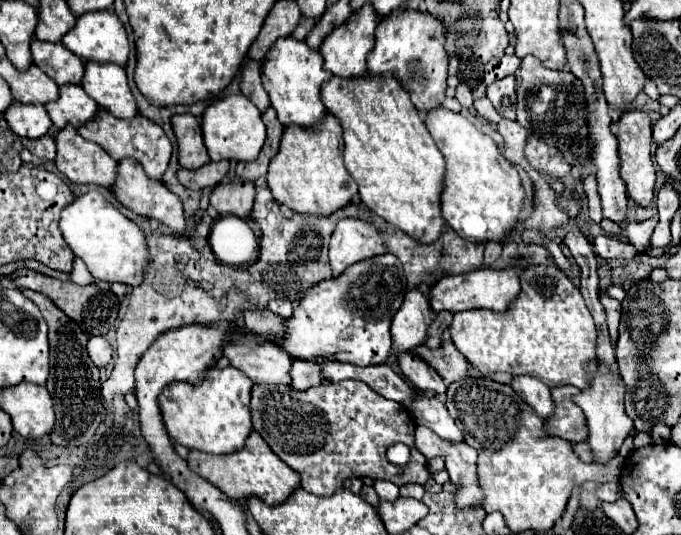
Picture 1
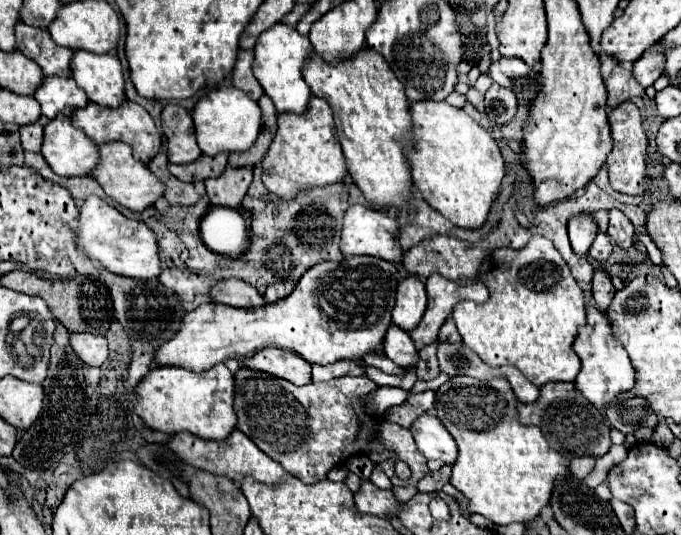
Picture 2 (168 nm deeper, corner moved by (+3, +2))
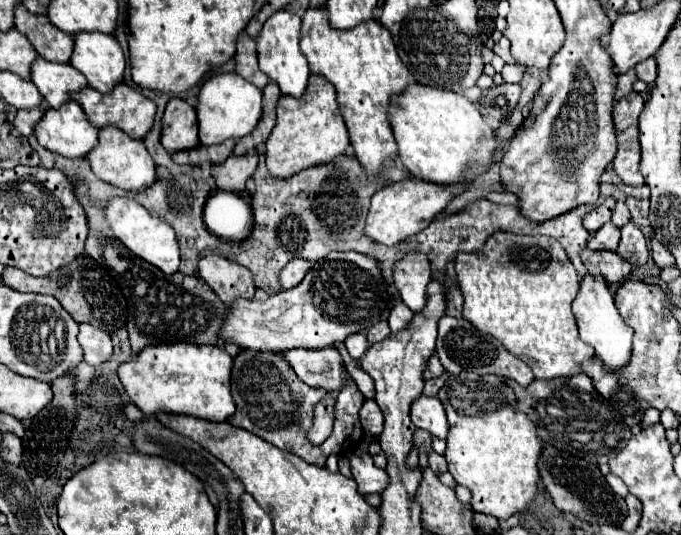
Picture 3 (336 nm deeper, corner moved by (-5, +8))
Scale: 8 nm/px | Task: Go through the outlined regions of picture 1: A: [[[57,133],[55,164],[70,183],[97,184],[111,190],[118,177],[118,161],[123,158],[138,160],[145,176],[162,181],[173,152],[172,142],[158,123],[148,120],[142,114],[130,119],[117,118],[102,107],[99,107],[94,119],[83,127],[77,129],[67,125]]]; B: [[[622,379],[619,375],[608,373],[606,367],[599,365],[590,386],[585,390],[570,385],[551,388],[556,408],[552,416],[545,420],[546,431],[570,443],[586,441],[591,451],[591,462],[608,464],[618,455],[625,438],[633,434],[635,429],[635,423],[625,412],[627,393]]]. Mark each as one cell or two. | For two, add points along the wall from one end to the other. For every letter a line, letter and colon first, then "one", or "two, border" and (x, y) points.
A: two, border (77, 129), (76, 131), (83, 138), (97, 143), (117, 161)
B: two, border (581, 391), (575, 394), (572, 400), (584, 415), (586, 440)

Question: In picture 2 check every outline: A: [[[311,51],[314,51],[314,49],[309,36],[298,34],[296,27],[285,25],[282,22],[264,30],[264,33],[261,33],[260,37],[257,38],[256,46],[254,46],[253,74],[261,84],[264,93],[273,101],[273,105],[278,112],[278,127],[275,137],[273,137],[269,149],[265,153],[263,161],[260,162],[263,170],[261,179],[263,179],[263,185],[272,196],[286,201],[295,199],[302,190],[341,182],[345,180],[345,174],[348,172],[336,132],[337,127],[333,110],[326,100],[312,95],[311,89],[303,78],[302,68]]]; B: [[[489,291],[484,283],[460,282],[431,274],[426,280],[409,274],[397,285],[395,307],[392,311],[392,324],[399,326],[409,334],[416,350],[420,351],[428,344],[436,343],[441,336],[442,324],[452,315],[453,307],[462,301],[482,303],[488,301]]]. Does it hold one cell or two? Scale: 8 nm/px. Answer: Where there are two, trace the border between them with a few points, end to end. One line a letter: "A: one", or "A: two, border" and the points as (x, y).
A: two, border (312, 95), (308, 99), (307, 108), (302, 113), (288, 111), (278, 113)
B: two, border (425, 280), (423, 283), (427, 300), (424, 312), (417, 325), (407, 332)

